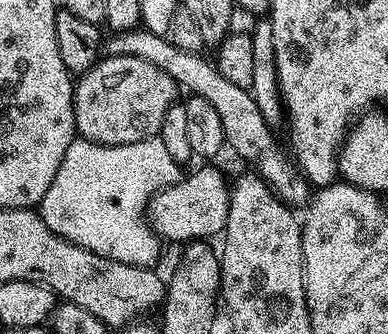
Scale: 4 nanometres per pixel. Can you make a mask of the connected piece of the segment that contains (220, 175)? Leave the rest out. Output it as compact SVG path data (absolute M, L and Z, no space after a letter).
M201 165L198 171L186 174L175 185L153 195L149 202L149 226L162 240L186 245L194 240L209 241L212 235L220 236L227 225L229 212L230 180L217 165Z

